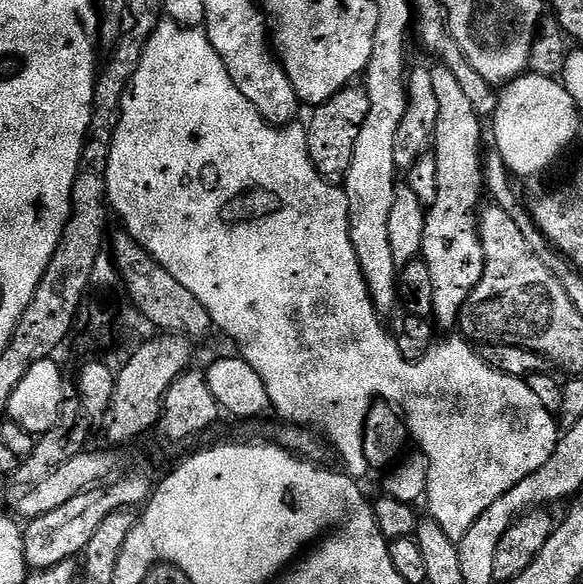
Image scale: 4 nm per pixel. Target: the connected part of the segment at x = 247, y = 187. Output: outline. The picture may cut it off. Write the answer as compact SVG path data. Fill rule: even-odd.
M170 18L160 19L156 24L155 29L151 32L149 42L145 46L143 51L143 57L141 58L141 66L137 66L137 74L133 74L129 85L129 94L123 98L123 109L121 110L121 118L119 119L119 125L115 131L115 137L111 143L111 153L109 154L109 170L107 171L107 199L106 199L110 211L115 212L123 219L122 227L134 240L139 243L143 249L149 253L156 262L161 266L165 266L165 270L169 270L169 274L173 274L173 278L177 278L177 282L181 282L181 286L185 286L185 290L189 290L199 299L201 306L205 306L205 310L209 310L211 315L212 325L216 329L219 328L236 344L238 355L245 361L249 362L249 366L253 366L253 370L257 370L257 374L261 374L261 378L265 382L265 386L269 390L269 402L273 412L276 412L279 416L284 416L286 423L291 426L298 426L301 428L310 428L314 430L337 455L343 459L342 467L345 469L346 475L352 478L360 478L365 474L368 475L369 469L367 467L367 459L365 458L365 446L363 445L363 435L365 434L365 418L369 414L372 404L376 402L386 402L395 405L400 412L403 413L404 420L407 421L407 431L410 439L415 440L417 443L418 451L423 453L423 457L429 462L429 482L427 483L427 494L425 497L425 504L431 507L429 512L430 519L435 520L440 526L441 530L445 530L445 534L449 534L449 538L453 538L457 542L463 535L467 534L469 528L473 526L473 522L477 521L477 518L481 514L485 513L485 510L489 509L489 506L493 502L497 501L497 498L501 498L506 491L512 490L522 479L527 478L533 474L534 471L541 469L549 462L550 456L555 450L555 446L561 437L561 428L557 423L556 417L549 410L541 404L541 400L537 398L536 394L533 394L533 390L530 389L527 380L518 380L513 378L509 374L501 374L501 370L493 370L483 360L482 355L478 351L475 352L470 348L468 341L464 339L462 335L451 334L448 340L440 339L429 350L429 354L425 354L425 358L420 360L407 360L401 354L401 350L397 350L397 342L394 335L382 324L380 313L375 310L375 303L371 300L371 295L367 289L367 283L365 278L361 274L361 266L357 262L357 254L353 250L353 242L351 241L351 235L349 234L349 202L347 201L346 191L338 183L332 182L325 176L319 175L319 171L313 166L313 162L309 158L309 146L307 145L307 130L306 127L299 122L292 122L286 126L276 126L274 124L268 124L267 119L259 113L253 106L253 102L249 102L249 98L245 98L245 94L241 94L241 90L237 90L237 86L233 86L233 78L229 78L229 70L225 70L225 62L221 62L221 58L217 54L217 50L213 50L213 46L209 42L206 31L199 26L184 26L182 24L175 23Z

